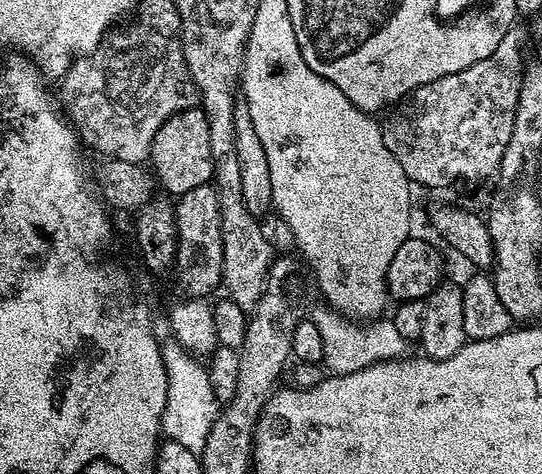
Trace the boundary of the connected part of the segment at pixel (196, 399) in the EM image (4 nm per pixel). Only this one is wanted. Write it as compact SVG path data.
M175 340L164 342L161 354L168 379L167 403L161 416L162 434L168 440L180 443L187 450L199 455L206 446L208 432L211 431L221 406L211 387L209 372Z

